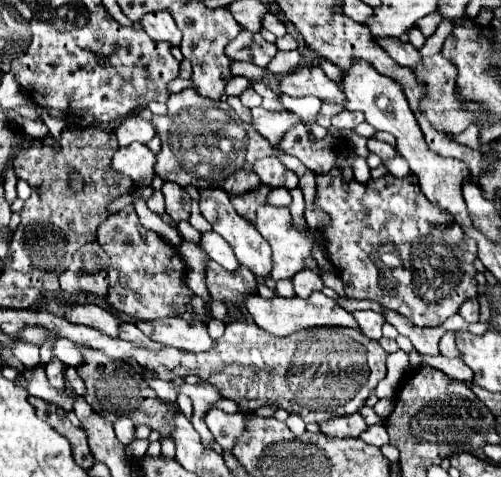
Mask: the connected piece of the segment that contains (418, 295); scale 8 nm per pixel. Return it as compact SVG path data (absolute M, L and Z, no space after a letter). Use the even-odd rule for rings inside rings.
M332 168L328 176L316 176L314 208L322 210L330 218L322 232L324 248L334 270L344 282L346 296L374 300L384 308L400 312L420 328L444 324L452 314L458 312L464 300L478 296L478 282L474 280L476 268L472 264L476 258L476 242L462 232L452 214L442 212L422 194L414 174L404 178L382 176L362 186L356 180L344 182L340 168Z

